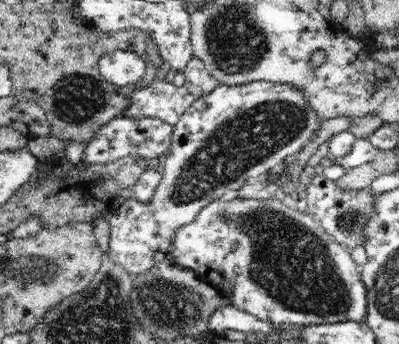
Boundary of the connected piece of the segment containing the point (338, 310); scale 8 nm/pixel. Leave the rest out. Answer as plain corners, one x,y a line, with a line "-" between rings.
235,198
231,201
211,200
205,207
201,207
197,211
197,215
193,217
193,221
179,225
173,235
171,235
169,260
183,268
193,269
197,274
197,278
217,287
225,296
231,296
232,305
240,311
257,317
260,321
268,322
275,327
296,327
296,325
323,325
331,323
366,323
367,315
369,315
369,305
367,294
367,286
361,278
361,270
351,259
349,253
344,251
340,245
331,241
331,235
327,232
321,232
315,226
315,222
306,214
297,210
294,206
281,200
271,199
243,199

